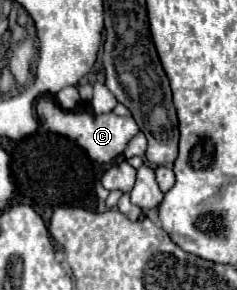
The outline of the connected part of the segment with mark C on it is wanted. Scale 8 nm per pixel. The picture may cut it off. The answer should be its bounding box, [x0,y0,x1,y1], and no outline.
[35,94,138,164]

